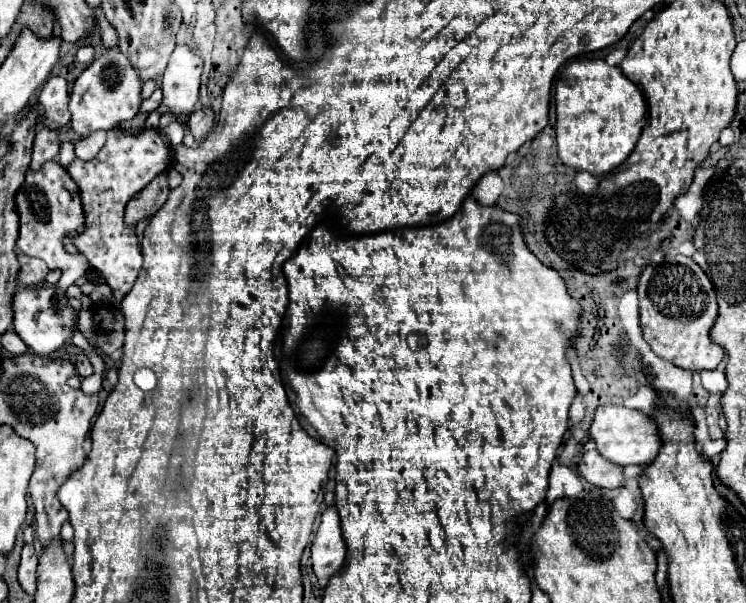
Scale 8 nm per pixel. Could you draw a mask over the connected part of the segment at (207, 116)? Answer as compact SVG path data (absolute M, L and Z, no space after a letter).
M197 107L189 117L189 129L197 141L201 141L213 127L215 115L211 107Z

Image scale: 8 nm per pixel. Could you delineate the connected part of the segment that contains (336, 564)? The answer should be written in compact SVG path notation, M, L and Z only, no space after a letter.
M327 507L321 513L321 523L311 543L311 559L317 579L329 579L335 575L343 567L345 555L347 549L339 527L339 513L335 507Z

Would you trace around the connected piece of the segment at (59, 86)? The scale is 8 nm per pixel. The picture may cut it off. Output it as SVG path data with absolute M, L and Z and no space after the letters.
M53 75L39 91L39 103L43 107L45 125L49 129L61 129L71 121L71 111L67 107L69 103L69 91L67 81L63 77Z

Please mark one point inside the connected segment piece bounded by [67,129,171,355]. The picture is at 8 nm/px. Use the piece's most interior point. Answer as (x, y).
(126, 163)

